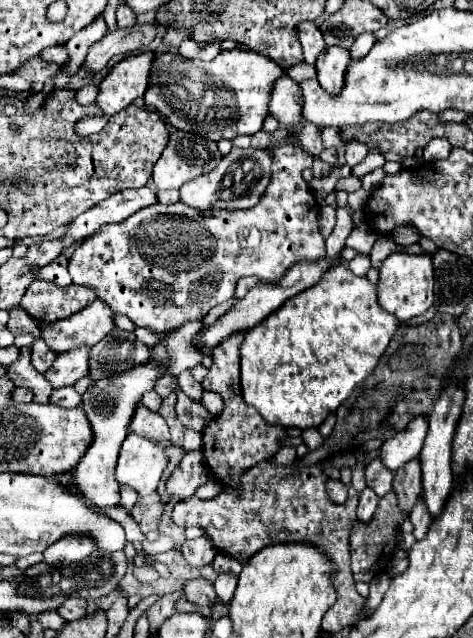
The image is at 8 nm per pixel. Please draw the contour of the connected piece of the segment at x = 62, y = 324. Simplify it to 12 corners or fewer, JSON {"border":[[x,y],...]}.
{"border":[[103,300],[40,326],[47,346],[63,354],[91,348],[115,328]]}

